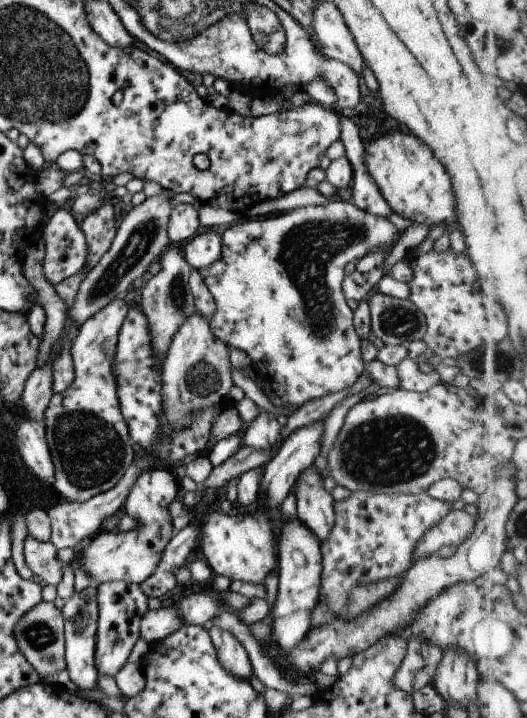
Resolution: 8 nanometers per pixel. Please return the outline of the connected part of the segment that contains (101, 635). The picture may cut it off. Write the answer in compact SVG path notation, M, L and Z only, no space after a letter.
M111 581L97 588L99 618L97 621L97 644L95 647L95 666L97 674L116 677L116 674L129 662L128 658L134 644L141 638L141 621L149 610L146 591L135 583Z

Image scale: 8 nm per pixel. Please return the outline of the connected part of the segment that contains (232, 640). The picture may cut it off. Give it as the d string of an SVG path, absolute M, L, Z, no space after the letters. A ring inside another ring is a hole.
M209 626L207 629L221 665L245 682L249 681L253 667L244 646L238 642L236 636L218 626Z

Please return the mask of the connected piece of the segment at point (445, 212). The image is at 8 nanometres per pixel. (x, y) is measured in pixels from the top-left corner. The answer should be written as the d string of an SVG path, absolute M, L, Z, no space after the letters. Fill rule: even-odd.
M400 130L383 131L368 142L361 158L362 164L372 176L375 184L392 211L412 221L412 224L446 225L447 231L457 239L454 194L450 186L450 176L446 174L440 160L432 150L412 134Z

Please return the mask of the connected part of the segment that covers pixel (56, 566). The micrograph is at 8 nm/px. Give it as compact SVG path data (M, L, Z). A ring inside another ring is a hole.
M29 535L24 542L24 557L28 568L34 573L33 578L37 579L43 585L54 585L55 587L61 581L64 564L57 556L57 549L51 542L42 543L32 539Z

